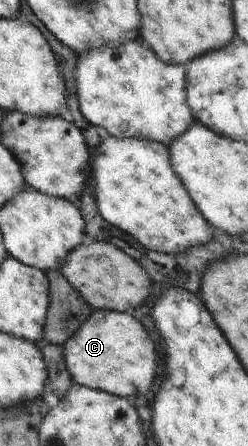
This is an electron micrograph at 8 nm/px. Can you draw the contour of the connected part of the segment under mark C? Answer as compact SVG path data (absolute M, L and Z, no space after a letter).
M93 309L75 334L61 345L65 368L72 380L121 398L143 396L152 386L156 370L156 348L149 334L129 314Z

